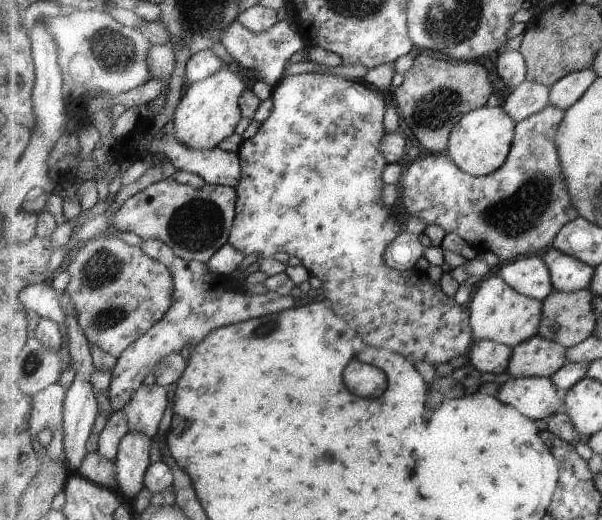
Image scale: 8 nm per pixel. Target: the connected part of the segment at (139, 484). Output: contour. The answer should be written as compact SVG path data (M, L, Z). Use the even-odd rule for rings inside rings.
M129 432L120 443L118 449L117 476L119 494L129 501L135 500L139 492L146 488L145 476L152 466L150 453L154 445L149 437L142 433Z

